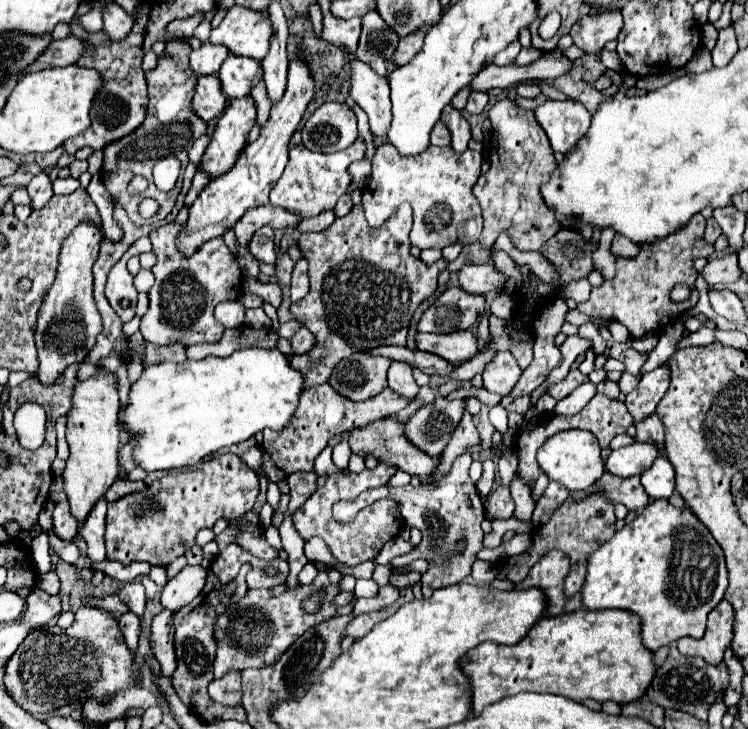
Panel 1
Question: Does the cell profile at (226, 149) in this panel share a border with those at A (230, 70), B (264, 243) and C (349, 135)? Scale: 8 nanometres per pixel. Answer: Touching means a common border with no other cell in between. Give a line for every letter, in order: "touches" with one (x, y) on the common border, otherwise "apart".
A: touches (238, 98)
B: apart
C: apart

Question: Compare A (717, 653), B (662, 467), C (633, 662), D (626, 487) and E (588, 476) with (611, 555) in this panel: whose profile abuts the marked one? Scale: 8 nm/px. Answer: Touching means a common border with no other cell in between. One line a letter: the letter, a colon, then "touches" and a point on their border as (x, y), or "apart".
A: touches (705, 627)
B: touches (659, 498)
C: touches (630, 611)
D: touches (644, 506)
E: apart

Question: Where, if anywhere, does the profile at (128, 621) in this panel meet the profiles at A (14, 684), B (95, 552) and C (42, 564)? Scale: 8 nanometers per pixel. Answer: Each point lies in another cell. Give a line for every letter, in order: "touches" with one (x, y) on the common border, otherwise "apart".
A: touches (124, 638)
B: apart
C: apart

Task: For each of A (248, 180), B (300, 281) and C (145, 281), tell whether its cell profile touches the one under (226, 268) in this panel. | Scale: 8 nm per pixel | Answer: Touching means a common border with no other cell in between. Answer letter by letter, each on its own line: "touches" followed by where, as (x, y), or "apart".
A: touches (197, 249)
B: apart
C: touches (154, 280)

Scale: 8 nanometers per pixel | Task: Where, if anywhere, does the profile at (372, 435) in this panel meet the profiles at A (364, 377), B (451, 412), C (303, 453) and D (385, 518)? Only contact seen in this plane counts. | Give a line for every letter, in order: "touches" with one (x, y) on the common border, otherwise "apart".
A: apart
B: touches (414, 445)
C: touches (359, 427)
D: touches (390, 462)

